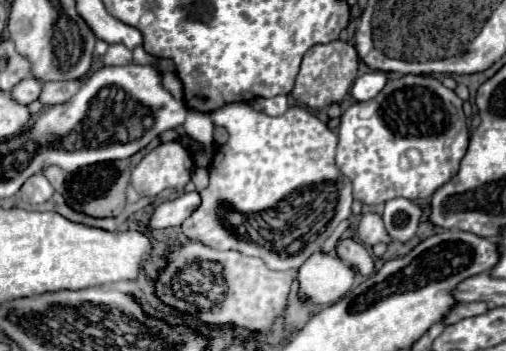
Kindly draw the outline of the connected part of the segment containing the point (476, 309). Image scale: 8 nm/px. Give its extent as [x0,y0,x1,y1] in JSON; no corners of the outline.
[444,303,490,325]

